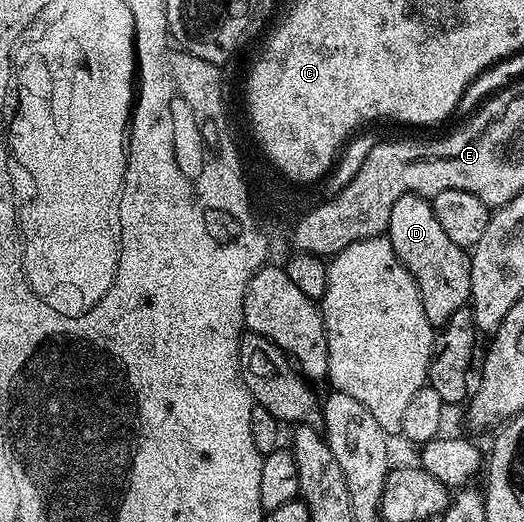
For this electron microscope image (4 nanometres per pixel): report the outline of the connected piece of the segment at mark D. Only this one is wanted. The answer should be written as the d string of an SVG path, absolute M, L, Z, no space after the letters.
M415 193L396 199L392 215L388 215L388 223L390 242L398 261L418 284L428 323L435 327L446 325L456 311L467 308L470 300L470 253L448 239L448 234L436 220L433 204Z

